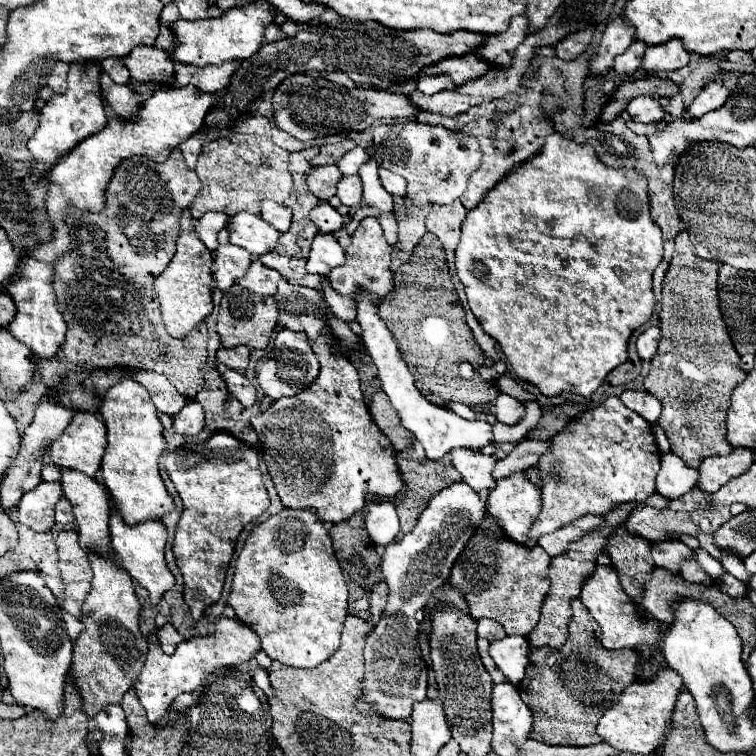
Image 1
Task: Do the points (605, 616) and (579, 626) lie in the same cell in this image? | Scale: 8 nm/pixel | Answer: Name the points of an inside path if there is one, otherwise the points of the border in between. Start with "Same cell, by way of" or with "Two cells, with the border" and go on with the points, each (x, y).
Two cells, with the border (579, 598), (588, 608), (596, 623), (601, 627), (601, 644), (606, 649), (630, 648), (635, 649), (635, 652), (637, 652)

